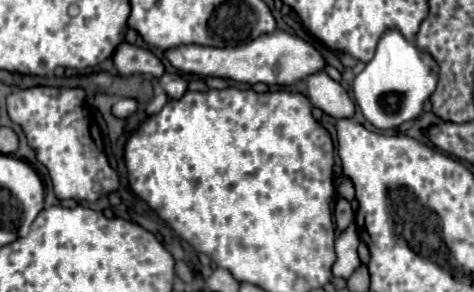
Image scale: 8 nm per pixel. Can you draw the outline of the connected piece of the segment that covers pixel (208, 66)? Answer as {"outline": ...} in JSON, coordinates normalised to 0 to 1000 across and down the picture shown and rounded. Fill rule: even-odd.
{"outline":[[[578,103],[574,116],[553,116],[523,151],[494,158],[494,164],[447,164],[447,158],[401,151],[401,158],[359,164],[346,178],[346,192],[371,240],[384,240],[384,247],[422,253],[422,260],[489,267],[498,281],[523,281],[523,288],[557,281],[565,295],[620,288],[646,267],[650,253],[679,240],[688,219],[675,178],[658,151],[595,103]]]}

